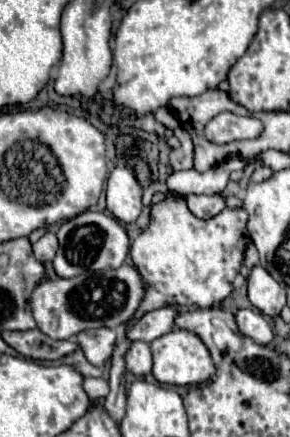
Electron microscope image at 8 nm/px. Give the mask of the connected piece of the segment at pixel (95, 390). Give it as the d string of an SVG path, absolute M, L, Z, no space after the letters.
M87 378L83 382L87 394L91 400L97 400L97 398L105 398L109 394L109 382L103 380L103 378Z

